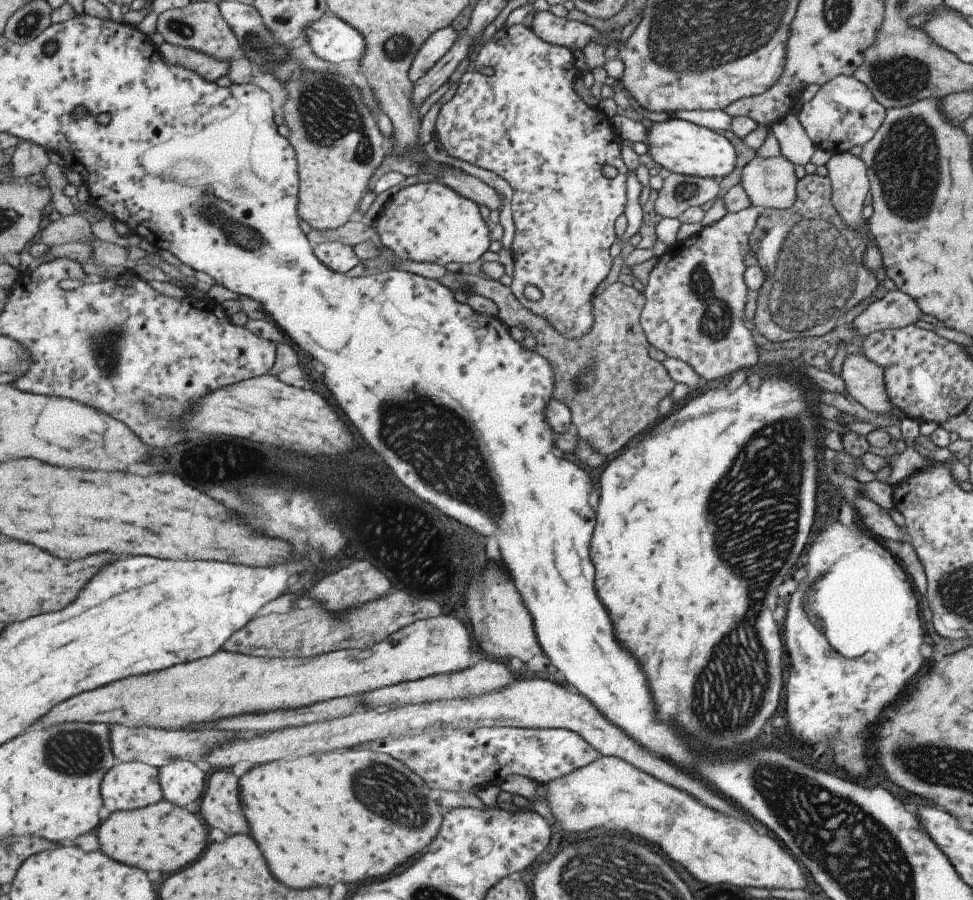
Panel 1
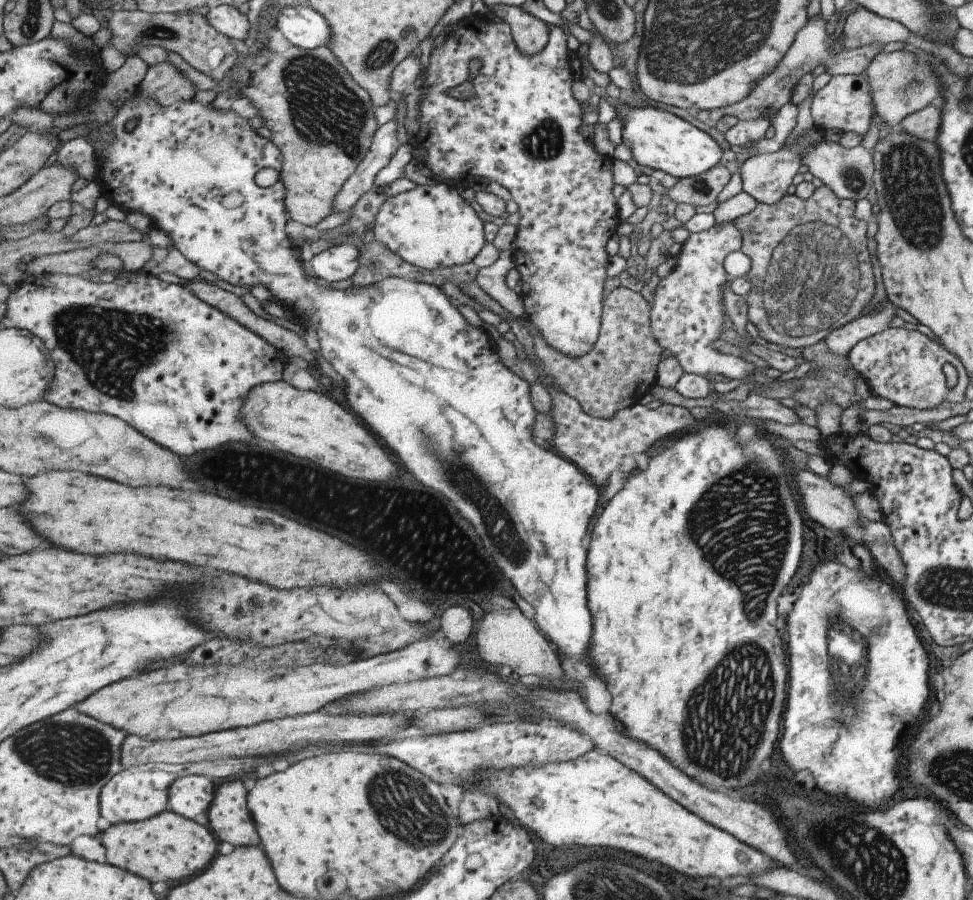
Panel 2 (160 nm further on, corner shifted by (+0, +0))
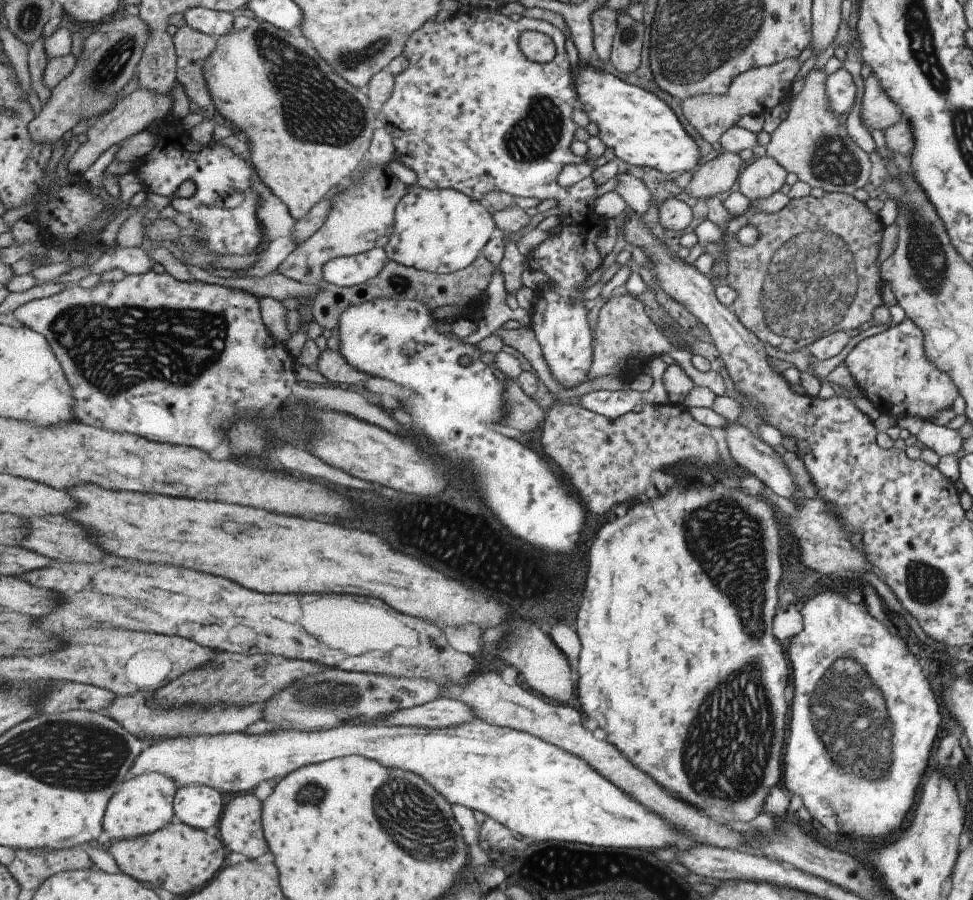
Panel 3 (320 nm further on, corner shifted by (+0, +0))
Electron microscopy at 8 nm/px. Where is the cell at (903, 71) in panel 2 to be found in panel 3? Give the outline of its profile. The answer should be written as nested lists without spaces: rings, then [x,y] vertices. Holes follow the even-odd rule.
[[[871,73],[863,83],[861,94],[860,121],[867,130],[884,131],[897,124],[902,118],[902,112],[878,86],[876,76]]]

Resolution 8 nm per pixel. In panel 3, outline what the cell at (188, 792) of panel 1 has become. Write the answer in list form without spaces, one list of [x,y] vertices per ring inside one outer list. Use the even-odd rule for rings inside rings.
[[[205,785],[181,787],[176,793],[175,820],[191,824],[195,828],[213,828],[222,820],[225,812],[223,794],[219,789]]]

